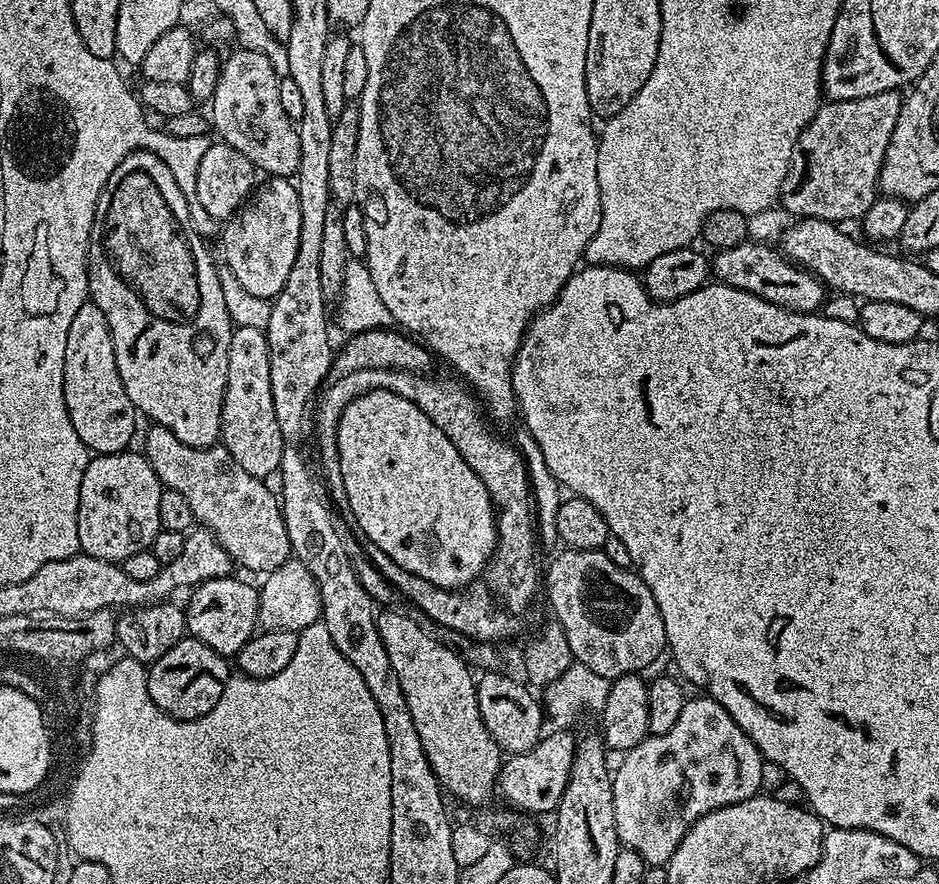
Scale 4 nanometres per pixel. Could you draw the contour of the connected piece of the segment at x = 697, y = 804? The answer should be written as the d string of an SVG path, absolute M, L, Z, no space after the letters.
M696 694L693 698L685 699L682 706L682 714L678 714L678 722L674 722L671 730L666 730L666 734L658 734L657 736L648 735L638 746L634 746L630 751L623 753L620 765L615 765L614 775L612 777L612 789L614 790L614 818L616 819L616 829L620 835L620 843L625 848L632 848L638 855L644 859L645 865L648 866L664 866L674 854L674 850L678 850L678 842L682 842L682 838L686 834L686 830L690 830L690 826L698 818L702 818L706 814L713 812L715 808L722 806L730 806L734 802L742 802L749 800L750 797L757 795L761 791L760 783L762 782L762 766L765 759L760 755L760 751L756 748L754 742L750 742L750 738L738 726L738 722L734 722L734 718L730 718L727 712L719 702L713 700L707 694Z

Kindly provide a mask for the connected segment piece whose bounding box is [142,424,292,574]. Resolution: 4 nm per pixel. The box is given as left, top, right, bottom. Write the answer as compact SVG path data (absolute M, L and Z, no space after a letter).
M152 424L149 429L144 436L142 455L150 462L154 474L158 474L164 488L178 490L178 494L186 497L190 510L194 510L196 524L214 534L214 538L222 546L222 550L226 550L233 565L240 567L241 564L248 572L267 574L277 570L292 556L284 512L280 508L278 496L266 490L261 477L246 474L246 470L242 470L242 466L238 466L238 462L230 458L223 443L217 442L211 448L195 448L186 446L186 442L178 442L178 438L174 438L174 434L170 434L170 430L166 430L160 424Z

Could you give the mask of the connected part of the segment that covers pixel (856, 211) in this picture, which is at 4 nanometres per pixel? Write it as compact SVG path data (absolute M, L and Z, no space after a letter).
M899 91L870 94L870 98L828 100L821 103L814 118L800 133L798 148L801 153L804 151L804 177L792 189L789 187L783 193L784 211L793 217L809 220L859 221L878 199L882 162L886 158L886 146L890 146L890 134L894 134L894 122L898 122L901 103L902 96Z

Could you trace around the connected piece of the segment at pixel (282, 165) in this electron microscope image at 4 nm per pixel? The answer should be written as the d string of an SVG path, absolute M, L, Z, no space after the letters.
M237 47L220 65L218 90L210 101L210 124L223 143L234 146L238 154L246 154L257 170L272 176L295 177L300 158L296 124L282 110L278 98L281 77L276 75L270 58L254 50Z

